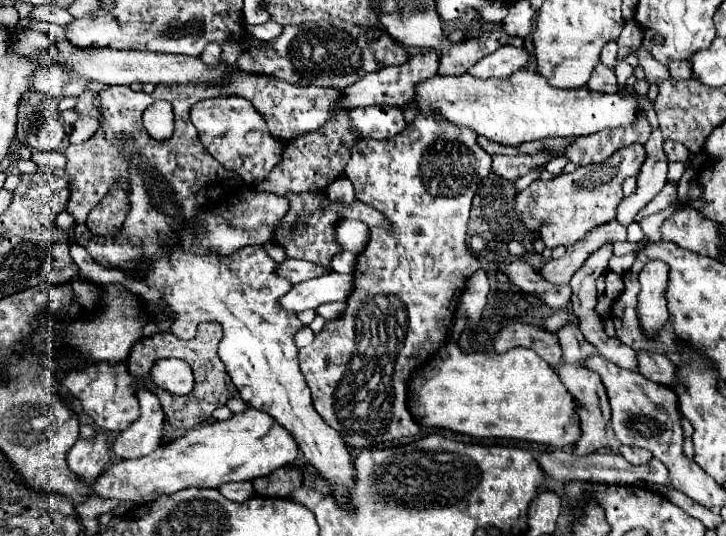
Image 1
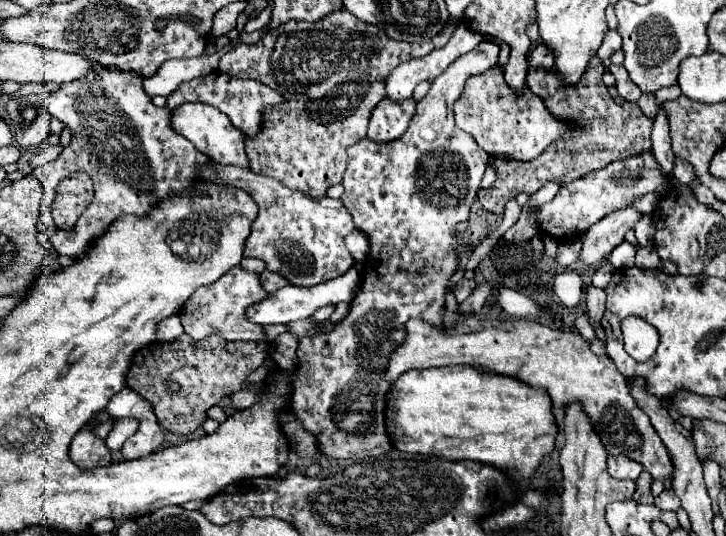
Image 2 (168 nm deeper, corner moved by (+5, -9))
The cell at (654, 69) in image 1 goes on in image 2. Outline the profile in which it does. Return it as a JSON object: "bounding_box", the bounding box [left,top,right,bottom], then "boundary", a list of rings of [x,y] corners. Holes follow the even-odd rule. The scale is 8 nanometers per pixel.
{"bounding_box":[636,94,660,120],"boundary":[[[642,94],[636,104],[638,104],[638,108],[640,108],[648,118],[652,118],[652,120],[656,118],[656,114],[658,114],[658,110],[660,110],[660,106],[656,104],[656,98],[654,98],[652,94]]]}

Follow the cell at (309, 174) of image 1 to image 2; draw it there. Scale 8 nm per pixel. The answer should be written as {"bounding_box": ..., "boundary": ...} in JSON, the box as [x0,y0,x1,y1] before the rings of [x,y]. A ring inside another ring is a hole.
{"bounding_box":[218,10,434,198],"boundary":[[[336,10],[320,22],[286,22],[276,30],[268,30],[258,42],[246,44],[236,42],[220,58],[218,72],[232,78],[252,78],[264,82],[274,92],[278,92],[284,102],[274,108],[266,108],[262,114],[260,132],[246,136],[246,154],[250,160],[250,170],[262,176],[272,176],[280,184],[310,194],[312,198],[326,196],[326,190],[342,182],[346,168],[346,148],[366,138],[366,128],[372,110],[384,98],[384,78],[400,64],[418,56],[426,56],[434,48],[432,42],[408,44],[392,40],[368,22],[360,22],[348,10]]]}

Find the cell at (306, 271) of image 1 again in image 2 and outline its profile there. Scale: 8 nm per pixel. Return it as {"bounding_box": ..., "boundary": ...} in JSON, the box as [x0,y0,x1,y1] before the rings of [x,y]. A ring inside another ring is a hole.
{"bounding_box":[260,270,288,294],"boundary":[[[264,270],[264,272],[260,274],[260,284],[264,286],[264,290],[266,290],[268,294],[274,294],[274,292],[280,290],[282,286],[288,286],[288,280],[282,278],[282,276],[276,274],[276,272],[268,272],[268,270]]]}

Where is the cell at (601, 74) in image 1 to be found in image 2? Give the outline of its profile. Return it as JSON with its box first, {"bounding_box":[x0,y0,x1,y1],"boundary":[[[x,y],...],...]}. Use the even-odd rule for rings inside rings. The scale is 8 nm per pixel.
{"bounding_box":[478,60,652,216],"boundary":[[[590,60],[584,78],[580,78],[580,82],[574,86],[576,94],[562,94],[560,76],[556,72],[540,70],[540,68],[528,70],[526,84],[532,90],[532,94],[544,100],[544,106],[548,106],[550,114],[554,114],[560,120],[568,120],[572,124],[572,130],[564,134],[564,138],[552,142],[552,146],[548,146],[534,160],[496,162],[498,168],[496,182],[486,190],[478,190],[478,202],[482,204],[484,210],[502,216],[506,202],[516,198],[520,192],[534,194],[550,180],[558,184],[568,184],[576,178],[586,176],[592,170],[600,170],[608,166],[610,162],[624,160],[652,150],[652,142],[650,142],[652,120],[646,118],[636,104],[634,106],[616,104],[614,98],[610,98],[606,84],[602,82],[602,74],[604,74],[602,60]]]}

